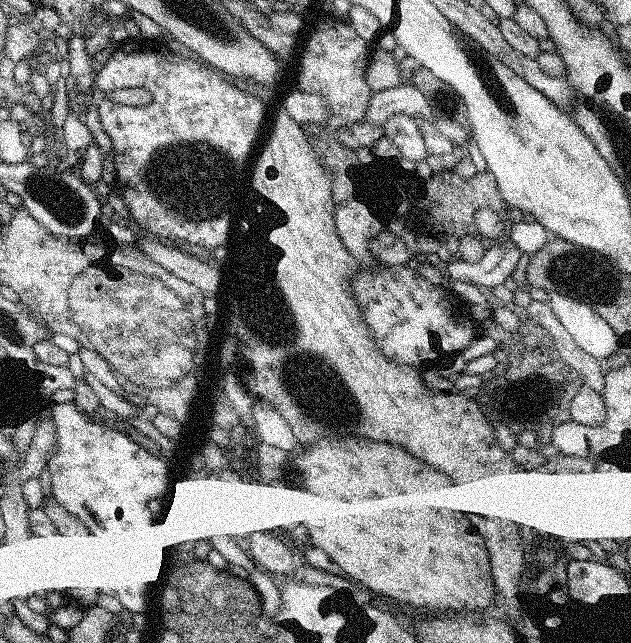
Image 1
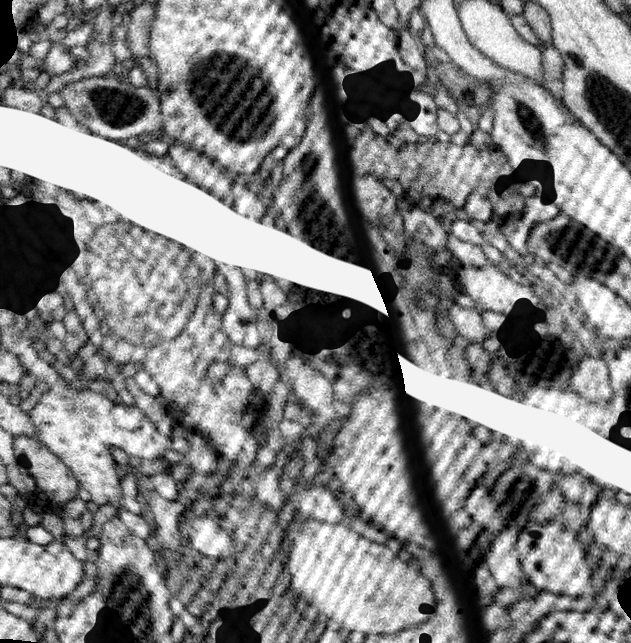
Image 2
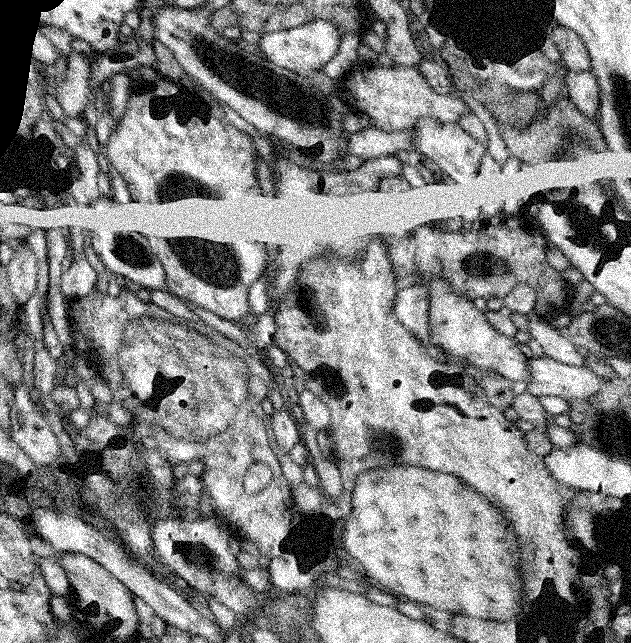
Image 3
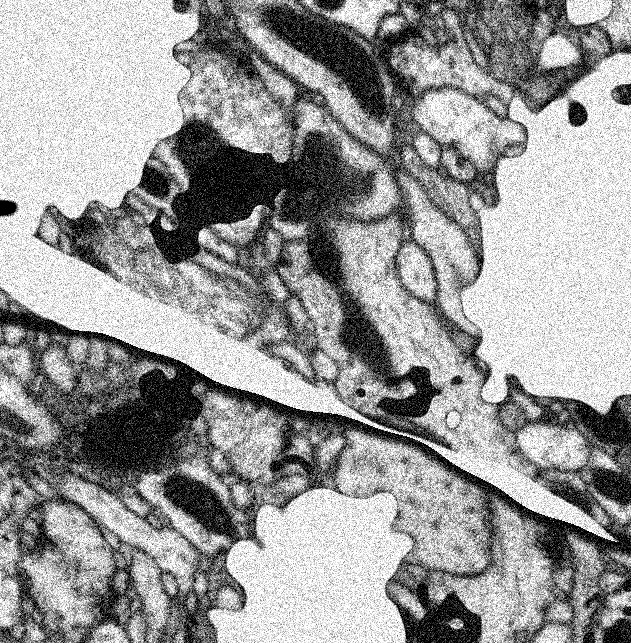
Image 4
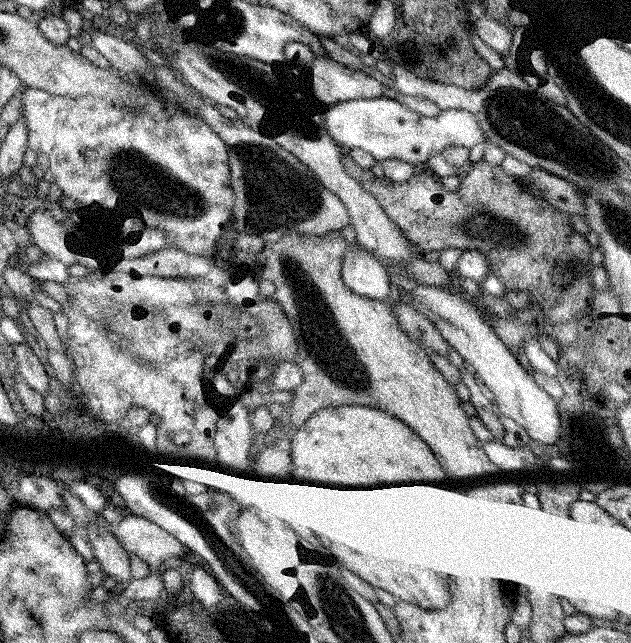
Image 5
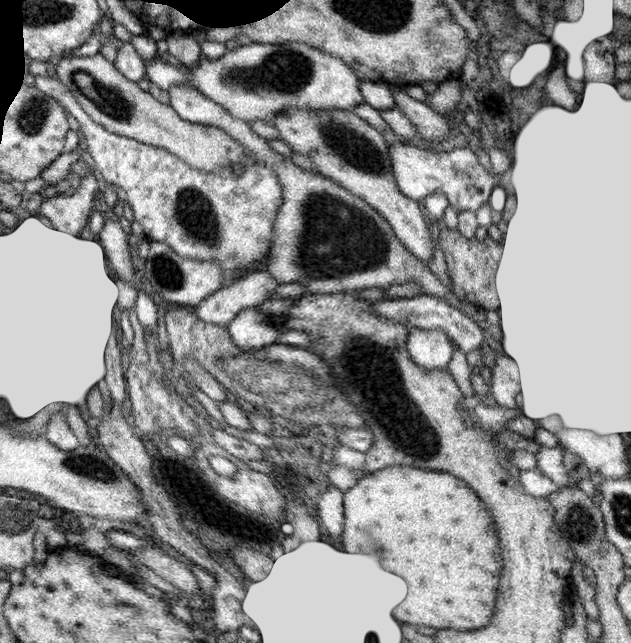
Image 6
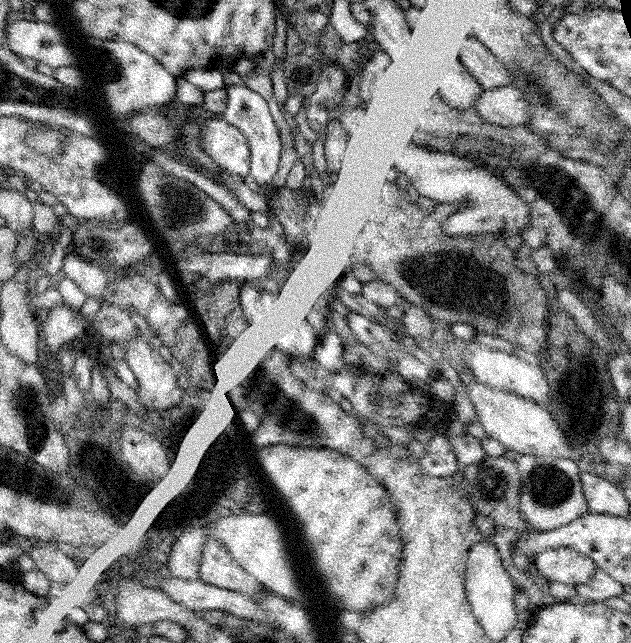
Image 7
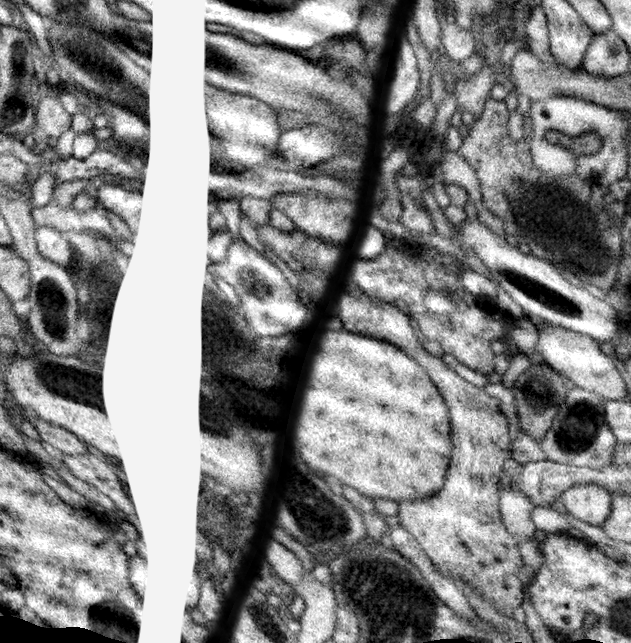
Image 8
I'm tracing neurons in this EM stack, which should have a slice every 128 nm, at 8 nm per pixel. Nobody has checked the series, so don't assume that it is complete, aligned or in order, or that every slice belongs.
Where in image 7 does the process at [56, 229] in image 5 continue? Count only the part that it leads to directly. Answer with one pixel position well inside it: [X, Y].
[15, 210]

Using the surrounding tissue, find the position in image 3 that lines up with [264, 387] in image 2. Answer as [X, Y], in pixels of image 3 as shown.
[300, 485]

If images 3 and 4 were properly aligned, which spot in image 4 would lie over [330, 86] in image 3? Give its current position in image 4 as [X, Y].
[379, 42]

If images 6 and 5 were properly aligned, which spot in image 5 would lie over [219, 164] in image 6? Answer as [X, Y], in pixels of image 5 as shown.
[159, 123]

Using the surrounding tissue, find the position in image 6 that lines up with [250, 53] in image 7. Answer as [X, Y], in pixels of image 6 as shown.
[437, 75]

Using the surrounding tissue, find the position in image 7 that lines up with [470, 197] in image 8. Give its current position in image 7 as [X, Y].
[384, 288]

